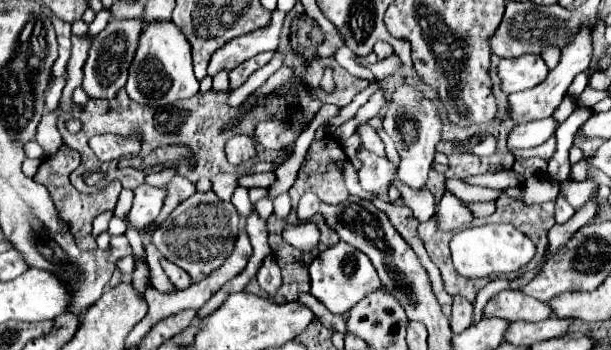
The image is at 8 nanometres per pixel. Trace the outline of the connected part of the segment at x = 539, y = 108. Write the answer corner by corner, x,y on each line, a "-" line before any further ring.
582,24
582,28
578,28
578,32
568,40
568,44
562,48
562,58
558,62
558,66
554,70
550,70
550,74
546,76
546,80
530,90
524,90
524,92
514,92
508,96
508,102
510,102
510,112
512,112
512,118
516,120
516,124
522,124
522,122
528,122
528,120
538,120
538,118
546,118
546,116
552,116
554,110
560,106
562,98
566,96
568,92
568,86
572,84
572,80
580,74
580,72
586,72
590,68
590,60
592,60
592,54
594,54
594,46
592,46
592,28

